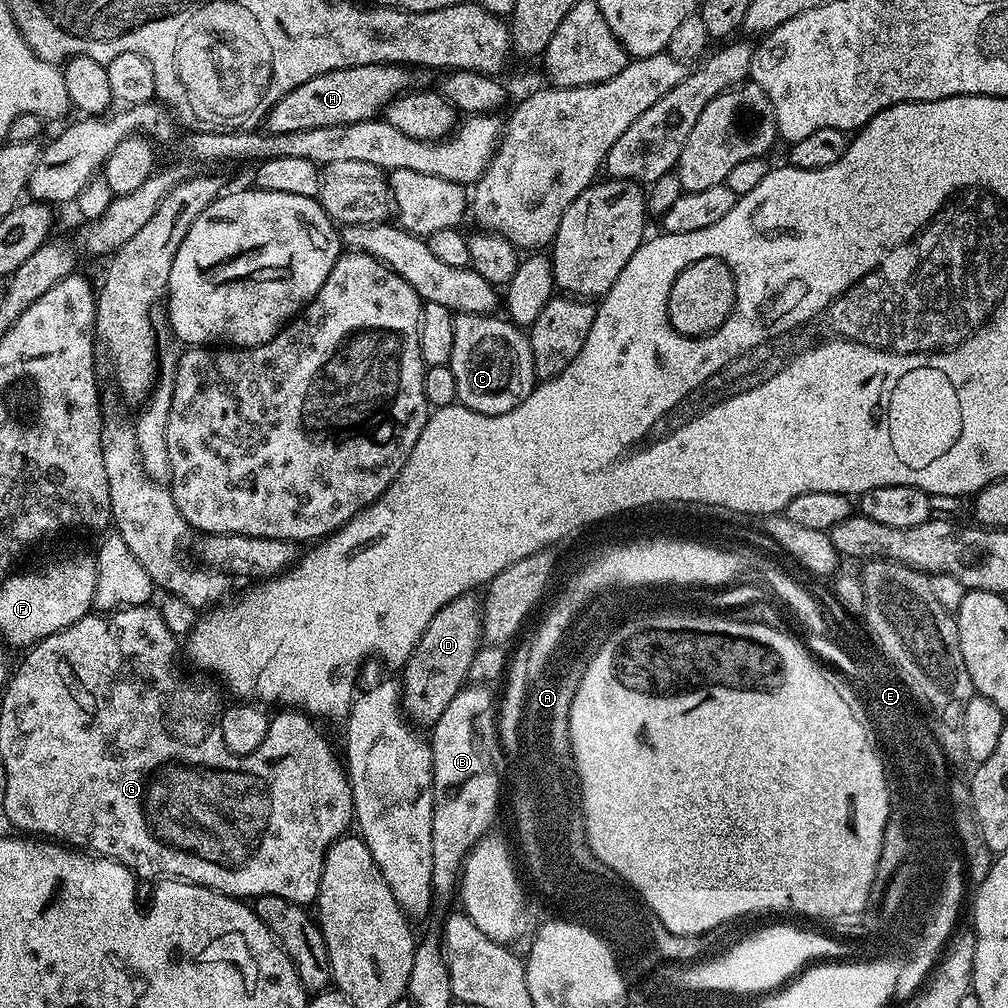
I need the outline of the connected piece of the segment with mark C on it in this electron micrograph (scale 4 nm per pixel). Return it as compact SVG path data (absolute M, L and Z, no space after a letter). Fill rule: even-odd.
M465 312L452 317L454 340L447 365L454 374L457 401L470 410L487 416L497 416L506 414L506 410L514 410L514 406L521 404L538 383L534 370L534 354L525 329L507 318L499 320L498 317L496 314L479 316Z

